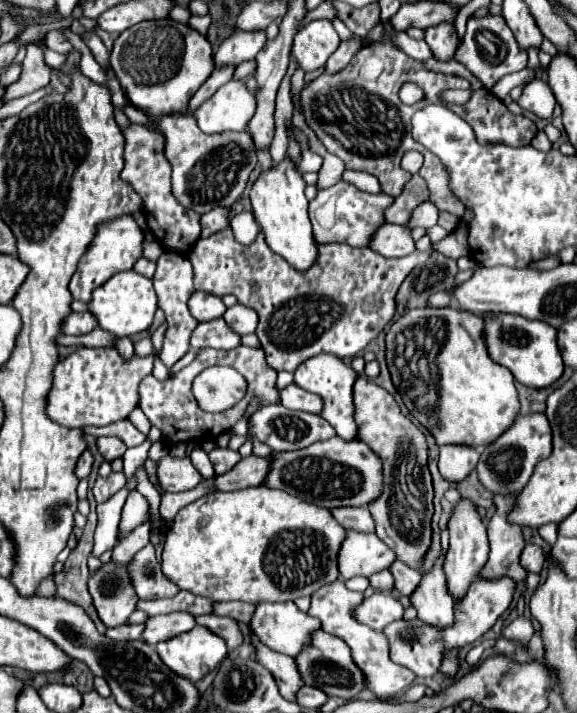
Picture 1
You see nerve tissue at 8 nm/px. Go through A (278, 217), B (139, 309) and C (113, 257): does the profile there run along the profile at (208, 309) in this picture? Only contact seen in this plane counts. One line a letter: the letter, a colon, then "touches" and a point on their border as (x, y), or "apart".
A: apart
B: apart
C: apart

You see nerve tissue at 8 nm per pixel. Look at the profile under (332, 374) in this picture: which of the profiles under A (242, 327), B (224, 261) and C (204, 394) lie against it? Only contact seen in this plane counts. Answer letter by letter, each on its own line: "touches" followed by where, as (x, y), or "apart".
A: apart
B: touches (320, 353)
C: apart

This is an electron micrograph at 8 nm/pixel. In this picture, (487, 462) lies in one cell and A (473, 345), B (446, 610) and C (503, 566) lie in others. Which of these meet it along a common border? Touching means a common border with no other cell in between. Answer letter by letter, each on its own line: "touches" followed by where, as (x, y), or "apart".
A: touches (502, 433)
B: apart
C: touches (506, 496)

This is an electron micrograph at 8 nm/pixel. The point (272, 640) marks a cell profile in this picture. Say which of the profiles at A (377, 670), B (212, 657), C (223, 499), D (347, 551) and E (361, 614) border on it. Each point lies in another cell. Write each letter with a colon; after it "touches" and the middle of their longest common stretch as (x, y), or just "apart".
A: touches (316, 618)
B: apart
C: touches (274, 601)
D: apart
E: apart

